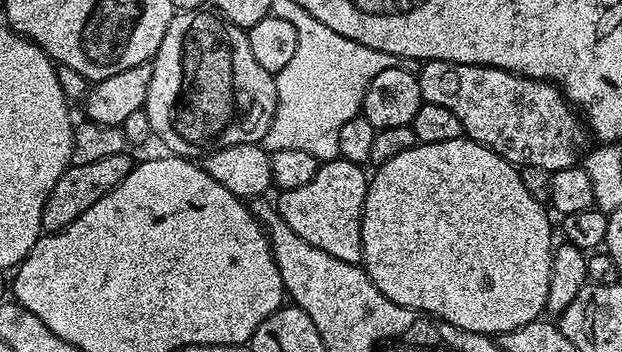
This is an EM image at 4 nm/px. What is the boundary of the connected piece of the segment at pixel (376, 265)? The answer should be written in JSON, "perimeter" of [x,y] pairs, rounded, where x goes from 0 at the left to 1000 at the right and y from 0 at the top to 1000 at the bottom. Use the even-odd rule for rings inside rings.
{"perimeter":[[[749,386],[722,395],[722,406],[669,406],[658,429],[645,429],[625,463],[608,472],[590,517],[590,551],[584,580],[580,622],[580,690],[584,693],[582,761],[601,810],[632,861],[669,889],[683,889],[704,909],[720,912],[728,929],[756,946],[778,952],[807,952],[849,923],[852,912],[868,909],[875,898],[878,841],[883,830],[883,793],[889,688],[886,690],[886,628],[875,574],[857,565],[838,520],[834,480],[820,469],[805,440],[786,429],[765,401],[752,401]]]}

